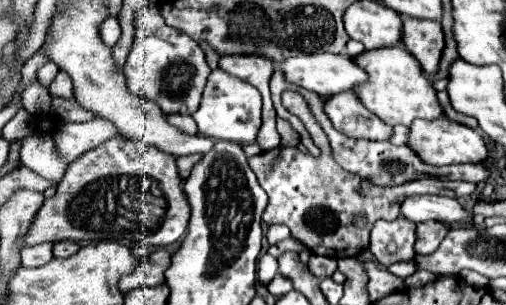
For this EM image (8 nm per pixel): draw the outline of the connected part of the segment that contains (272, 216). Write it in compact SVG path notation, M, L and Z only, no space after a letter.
M284 91L282 103L290 113L302 119L314 143L320 145L322 155L314 157L314 155L304 155L292 147L276 147L256 157L250 157L248 163L256 173L262 189L268 193L268 205L264 209L262 221L268 225L272 223L286 225L292 237L298 239L304 247L308 247L316 255L334 257L334 259L360 255L368 247L370 229L374 227L374 221L378 219L392 221L400 217L400 203L408 195L432 193L432 195L446 195L446 197L466 197L472 195L478 187L476 183L468 183L468 181L442 181L442 179L422 179L398 187L378 187L372 181L360 179L350 171L342 171L334 163L326 135L310 115L306 101L298 93Z

